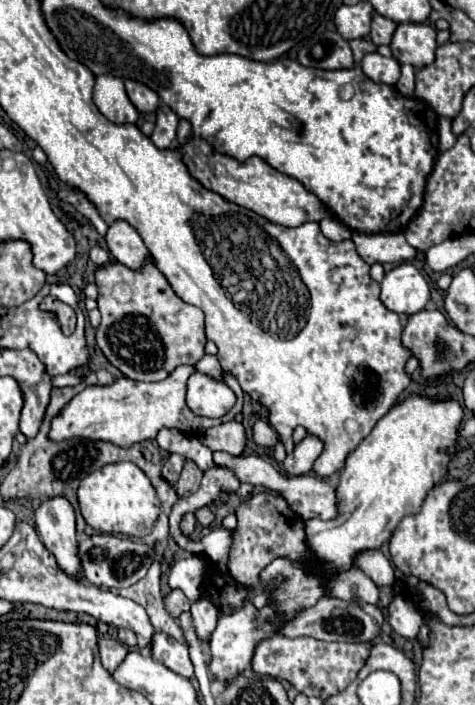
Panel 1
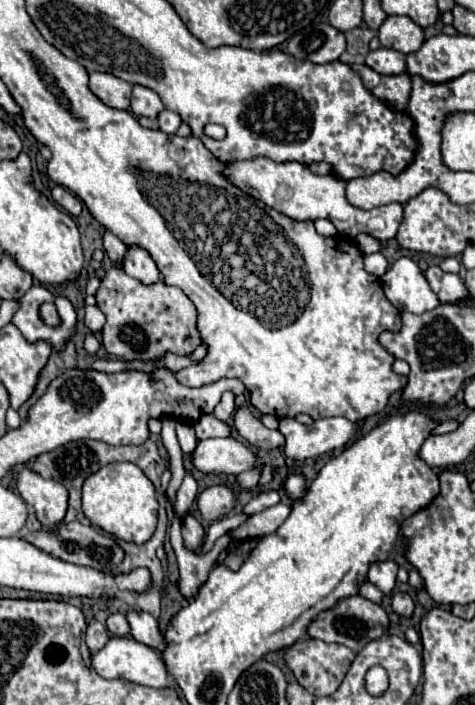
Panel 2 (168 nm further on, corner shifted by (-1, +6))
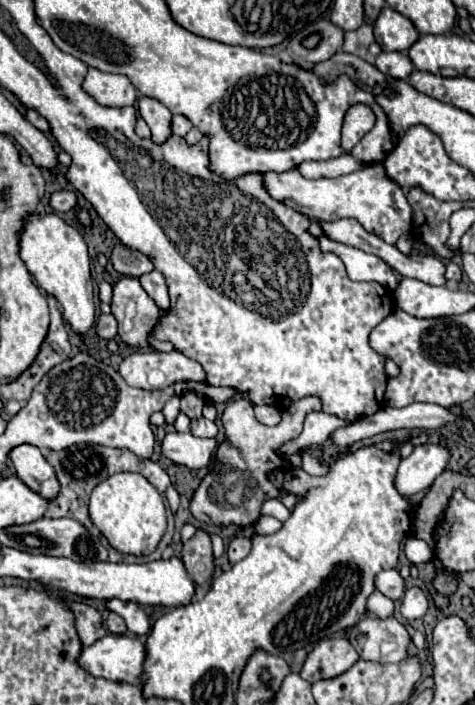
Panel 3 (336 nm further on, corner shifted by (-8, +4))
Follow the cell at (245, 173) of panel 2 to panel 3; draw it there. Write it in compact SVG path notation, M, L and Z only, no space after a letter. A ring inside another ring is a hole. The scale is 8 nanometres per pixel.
M382 162L368 164L352 174L320 180L308 180L296 168L282 174L268 172L264 174L264 184L272 198L284 202L308 218L320 218L328 222L354 218L364 226L364 230L380 236L388 244L396 244L398 236L410 232L412 228L412 208L406 200L406 192L386 174Z

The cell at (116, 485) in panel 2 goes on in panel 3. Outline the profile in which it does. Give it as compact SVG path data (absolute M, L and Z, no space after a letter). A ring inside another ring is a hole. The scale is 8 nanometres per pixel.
M120 472L100 482L90 494L90 518L110 546L122 554L148 556L166 532L166 508L158 490L136 472Z

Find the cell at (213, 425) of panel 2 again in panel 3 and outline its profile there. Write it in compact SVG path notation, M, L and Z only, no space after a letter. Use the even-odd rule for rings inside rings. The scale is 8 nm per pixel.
M198 418L198 420L192 420L190 422L190 434L192 436L200 436L200 438L214 438L218 432L216 424L206 420L206 418Z

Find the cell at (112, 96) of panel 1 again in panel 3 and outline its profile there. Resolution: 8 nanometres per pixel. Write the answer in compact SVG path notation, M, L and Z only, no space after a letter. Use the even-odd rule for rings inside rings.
M88 68L82 88L100 106L132 106L136 100L136 88L126 76L100 72L96 68Z

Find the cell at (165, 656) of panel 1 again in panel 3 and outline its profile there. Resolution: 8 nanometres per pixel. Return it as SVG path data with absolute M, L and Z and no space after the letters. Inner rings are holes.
M110 598L110 600L106 600L106 608L116 612L118 616L122 616L130 632L146 634L150 630L148 616L146 616L146 612L136 602L122 602L118 598Z

